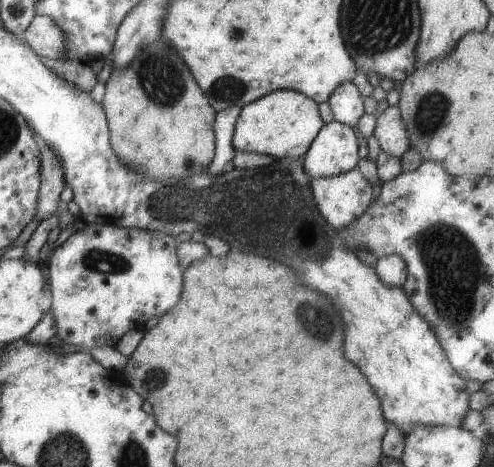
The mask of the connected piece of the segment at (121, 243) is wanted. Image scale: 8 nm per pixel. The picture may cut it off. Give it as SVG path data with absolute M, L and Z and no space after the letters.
M86 224L83 229L72 233L67 239L55 248L47 261L47 277L49 277L49 291L51 292L51 305L49 312L52 313L56 327L56 336L66 344L76 345L77 348L88 351L99 346L115 347L120 337L130 329L142 329L144 323L150 317L159 317L166 309L173 305L180 296L182 284L182 270L177 256L175 246L177 239L171 235L161 233L151 233L147 230L137 228L122 228L111 224Z

